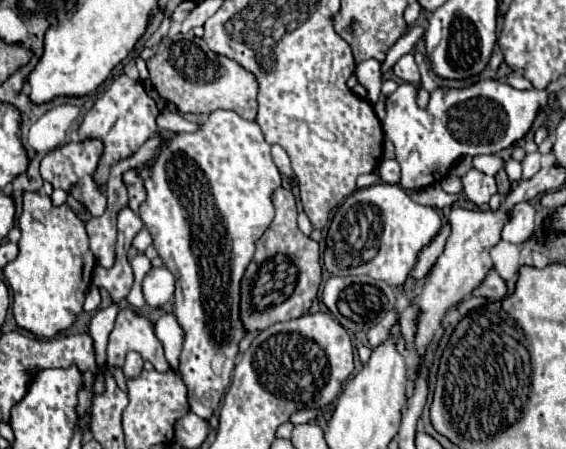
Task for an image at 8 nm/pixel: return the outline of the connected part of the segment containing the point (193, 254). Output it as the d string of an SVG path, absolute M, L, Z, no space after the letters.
M213 110L209 114L207 122L203 122L199 130L195 130L195 132L175 132L175 134L163 138L163 144L159 148L159 156L151 164L145 164L141 170L137 170L137 174L143 180L143 186L145 186L145 192L147 192L145 202L139 206L139 216L141 216L145 228L149 230L151 238L153 238L153 246L155 246L159 258L163 260L163 266L175 276L175 308L173 308L173 312L179 318L181 328L185 330L185 344L183 344L183 352L181 352L181 366L179 366L177 372L179 372L179 376L183 378L183 382L185 382L185 386L189 390L187 398L189 398L191 412L195 412L197 416L209 420L211 414L213 414L213 410L219 406L225 390L231 384L231 374L233 374L235 360L237 360L237 354L239 354L239 342L247 334L247 330L245 330L245 326L243 326L243 322L239 318L241 278L245 274L247 264L253 260L257 240L265 234L265 230L269 228L269 224L271 224L271 220L275 216L275 208L273 208L271 196L281 186L281 172L277 170L277 166L271 160L271 146L265 142L259 124L241 118L233 110Z

